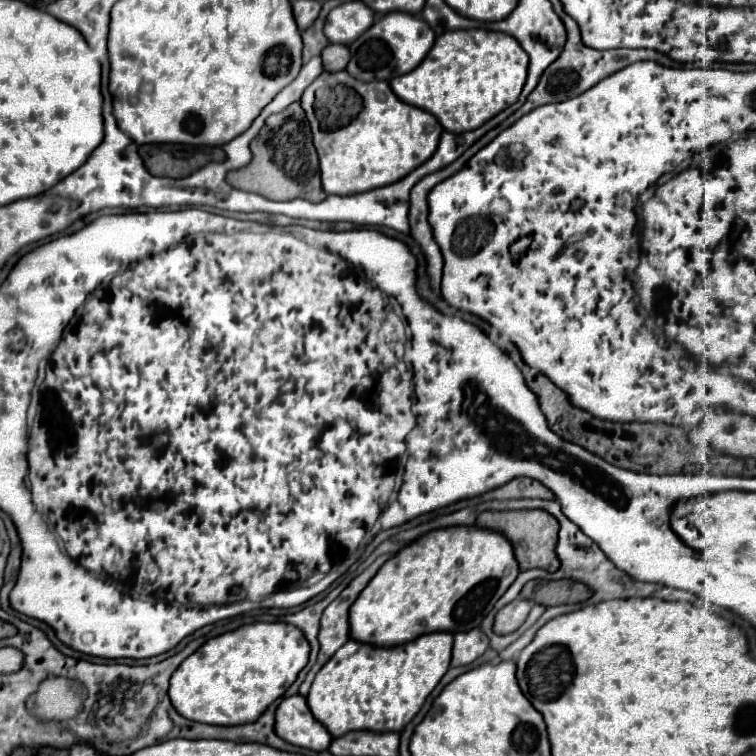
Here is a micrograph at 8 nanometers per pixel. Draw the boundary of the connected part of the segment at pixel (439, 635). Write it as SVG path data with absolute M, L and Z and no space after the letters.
M432 632L398 646L372 646L350 638L316 674L308 706L332 738L350 730L400 732L420 710L426 696L436 688L450 666L450 632Z

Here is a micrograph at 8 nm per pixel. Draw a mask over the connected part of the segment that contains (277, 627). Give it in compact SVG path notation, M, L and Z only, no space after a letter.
M252 622L244 624L232 632L220 634L204 642L192 656L188 656L178 670L170 678L168 696L174 708L188 720L206 722L206 724L248 724L256 722L256 718L276 700L280 698L288 686L298 678L298 672L308 664L310 644L304 634L286 622Z

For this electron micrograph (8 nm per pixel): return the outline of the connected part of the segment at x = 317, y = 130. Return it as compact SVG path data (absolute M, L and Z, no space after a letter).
M346 70L334 72L334 74L322 72L320 78L316 78L304 90L300 104L312 128L314 146L320 156L322 188L326 194L350 196L350 194L394 184L396 180L404 178L408 172L418 168L436 152L436 146L442 134L442 126L432 114L402 102L390 90L388 82L368 82L368 84L356 82L356 78L352 78Z

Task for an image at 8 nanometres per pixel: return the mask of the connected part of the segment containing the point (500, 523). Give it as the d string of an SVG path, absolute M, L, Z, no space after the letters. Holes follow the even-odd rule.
M486 510L478 516L478 520L476 520L476 526L498 530L504 536L508 536L508 540L514 546L514 554L520 564L520 570L544 568L548 572L556 572L560 568L560 560L556 556L558 520L552 514L548 514L546 510L544 510L544 516L542 516L542 510L502 510L502 512ZM542 518L544 518L544 522L542 522Z

